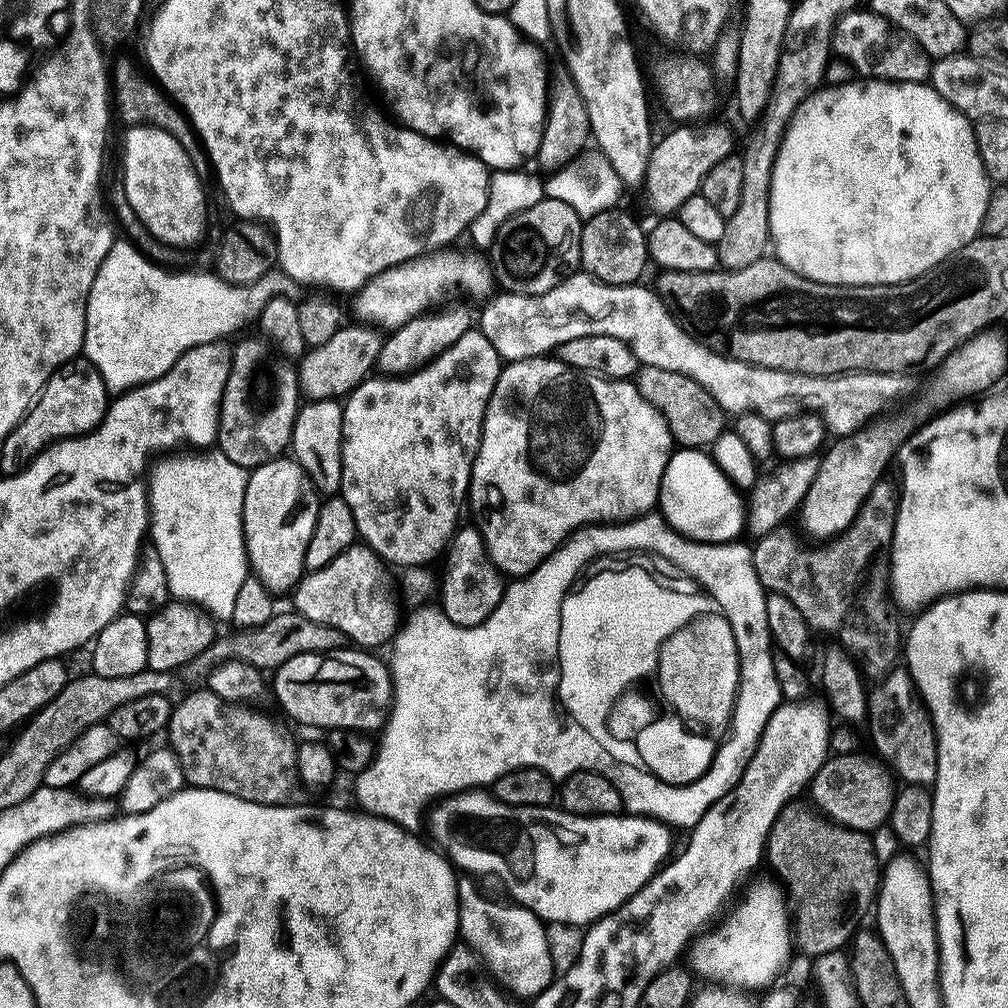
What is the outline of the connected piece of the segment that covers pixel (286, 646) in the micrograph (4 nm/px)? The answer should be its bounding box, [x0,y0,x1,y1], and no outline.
[203,610,346,670]

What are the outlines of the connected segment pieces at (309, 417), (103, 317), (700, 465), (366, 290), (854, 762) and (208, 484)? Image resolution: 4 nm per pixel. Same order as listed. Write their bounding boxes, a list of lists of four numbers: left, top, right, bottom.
[[290,399,344,494],[83,238,294,394],[658,448,746,544],[355,250,494,330],[810,755,898,834],[146,450,250,622]]

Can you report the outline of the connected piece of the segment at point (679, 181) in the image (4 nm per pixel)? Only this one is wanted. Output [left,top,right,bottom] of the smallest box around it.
[643,122,737,214]

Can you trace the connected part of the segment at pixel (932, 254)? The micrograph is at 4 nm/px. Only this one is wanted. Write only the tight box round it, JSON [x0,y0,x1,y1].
[769,79,994,284]

